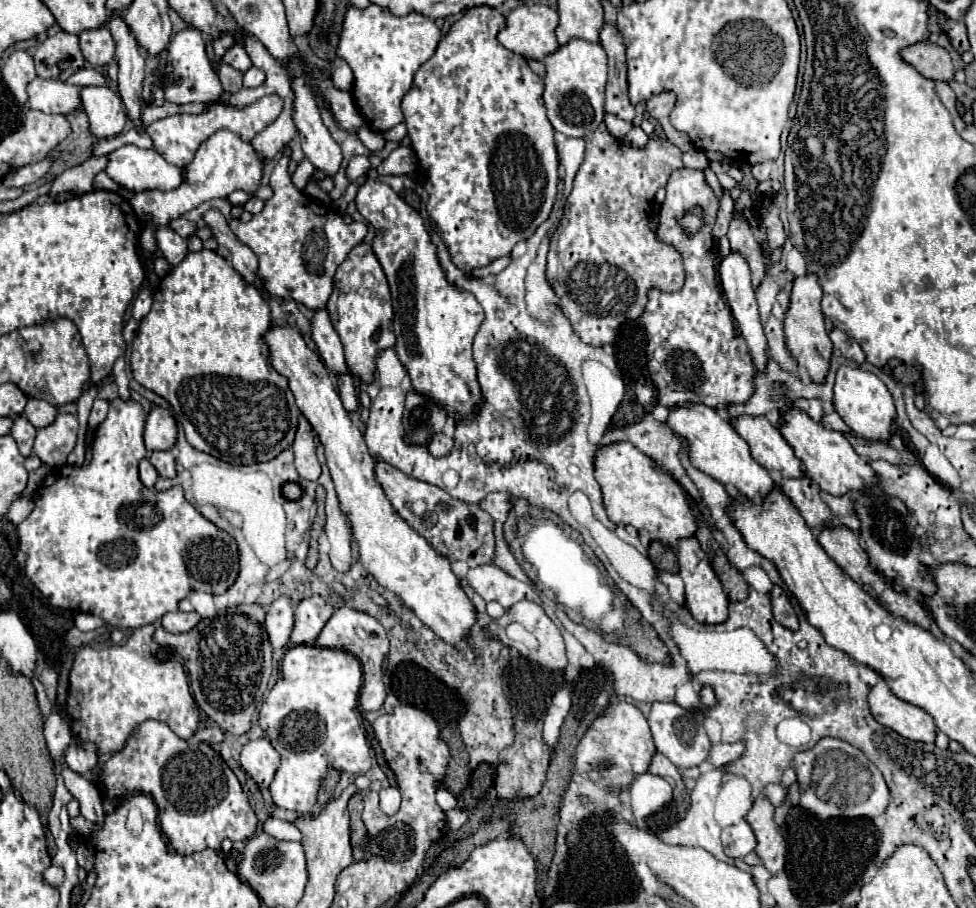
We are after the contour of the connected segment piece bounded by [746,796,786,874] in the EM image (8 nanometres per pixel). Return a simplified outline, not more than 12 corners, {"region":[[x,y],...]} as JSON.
{"region":[[756,798],[746,816],[756,854],[772,872],[784,870],[786,842],[774,806]]}

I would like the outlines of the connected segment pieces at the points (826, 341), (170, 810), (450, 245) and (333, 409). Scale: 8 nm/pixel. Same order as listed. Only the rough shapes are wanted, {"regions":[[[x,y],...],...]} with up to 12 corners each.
{"regions":[[[796,278],[784,318],[786,348],[816,384],[826,380],[832,342],[822,288]],[[144,720],[102,764],[106,798],[150,794],[178,854],[258,818],[206,742]],[[466,10],[402,98],[464,272],[550,216],[544,82]],[[264,338],[308,418],[362,566],[460,650],[478,618],[448,558],[396,512],[330,372]]]}

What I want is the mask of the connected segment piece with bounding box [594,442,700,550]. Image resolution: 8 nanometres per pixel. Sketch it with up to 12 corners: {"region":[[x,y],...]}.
{"region":[[630,442],[594,468],[608,518],[670,550],[696,536],[684,488]]}

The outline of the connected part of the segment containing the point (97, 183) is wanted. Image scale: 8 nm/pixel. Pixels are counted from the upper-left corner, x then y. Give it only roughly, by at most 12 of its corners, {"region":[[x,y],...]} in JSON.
{"region":[[102,170],[94,178],[96,190],[118,192],[118,184]]}

